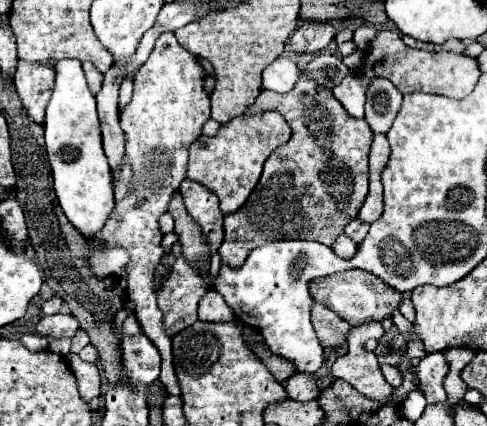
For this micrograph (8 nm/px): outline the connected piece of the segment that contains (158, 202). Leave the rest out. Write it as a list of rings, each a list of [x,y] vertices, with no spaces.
[[[165,32],[157,38],[153,52],[147,62],[137,70],[133,78],[135,90],[131,102],[121,110],[121,128],[125,132],[125,164],[121,168],[121,180],[115,182],[115,210],[111,212],[103,232],[103,240],[119,244],[131,254],[131,268],[127,270],[129,300],[135,302],[135,318],[143,334],[155,344],[161,354],[159,380],[169,394],[179,394],[179,384],[173,370],[171,338],[163,326],[163,314],[157,306],[153,282],[155,268],[163,258],[161,238],[157,220],[167,212],[171,194],[185,180],[187,170],[187,148],[191,140],[201,134],[203,124],[209,116],[209,96],[203,90],[203,70],[197,58],[181,48],[173,32]]]

